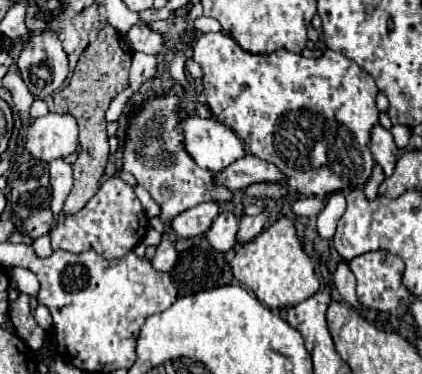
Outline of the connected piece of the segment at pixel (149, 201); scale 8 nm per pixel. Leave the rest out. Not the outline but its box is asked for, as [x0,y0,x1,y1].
[134,185,161,218]

